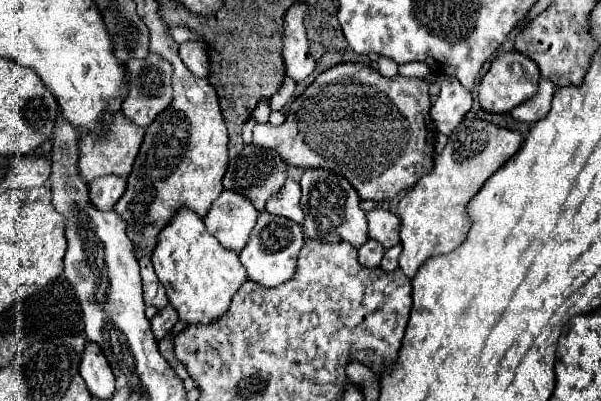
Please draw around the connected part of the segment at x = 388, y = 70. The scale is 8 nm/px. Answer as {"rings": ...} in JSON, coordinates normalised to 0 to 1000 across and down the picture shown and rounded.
{"rings":[[[636,142],[636,147],[629,152],[629,177],[632,177],[642,197],[652,197],[652,192],[662,187],[662,167],[659,167],[659,157],[656,157],[652,147],[646,147],[646,142]]]}

